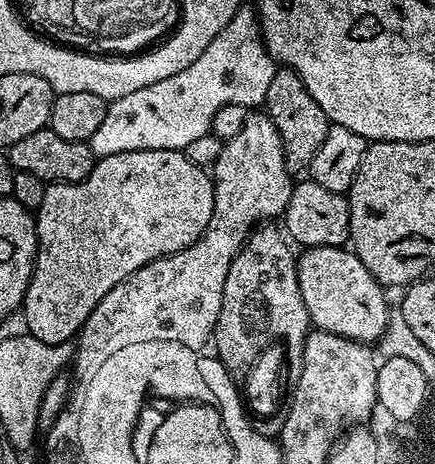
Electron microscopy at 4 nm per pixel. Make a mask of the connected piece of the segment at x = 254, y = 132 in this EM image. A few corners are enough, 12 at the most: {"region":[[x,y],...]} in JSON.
{"region":[[250,112],[191,247],[115,283],[75,338],[81,383],[131,343],[201,351],[250,233],[294,174]]}

